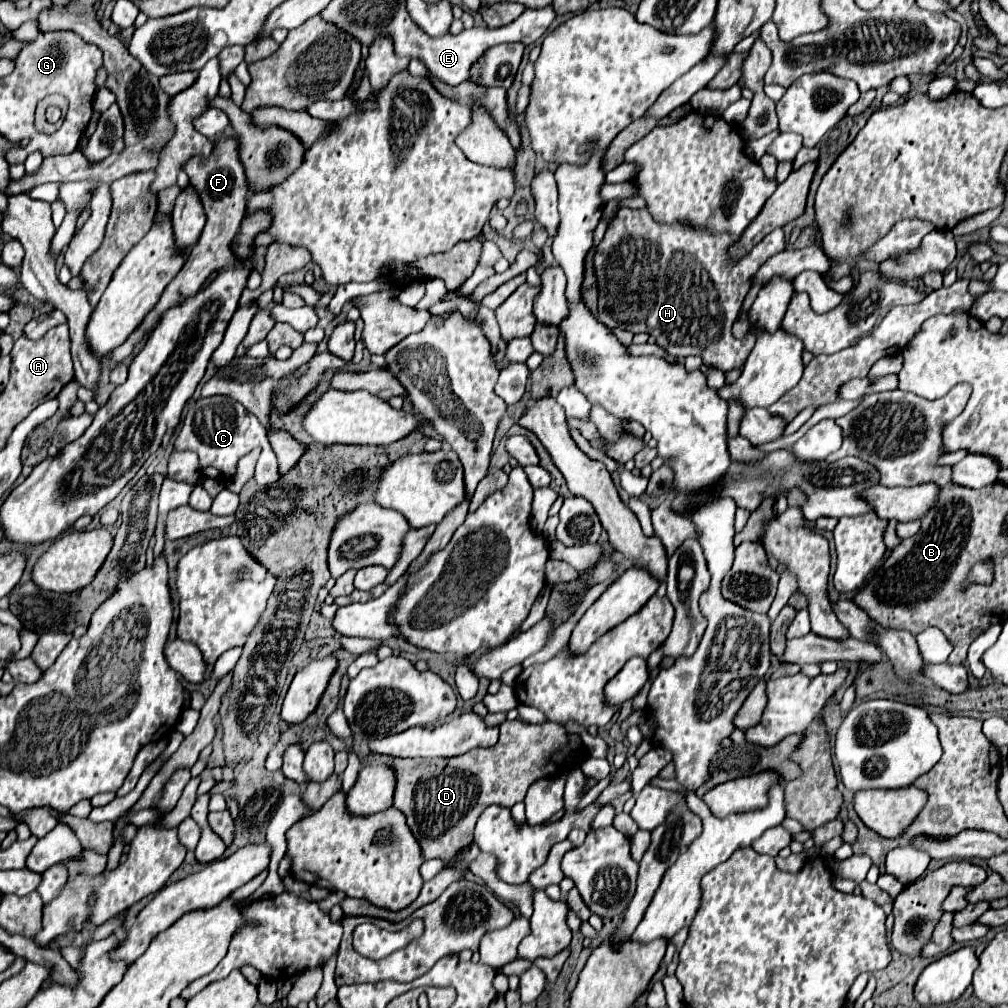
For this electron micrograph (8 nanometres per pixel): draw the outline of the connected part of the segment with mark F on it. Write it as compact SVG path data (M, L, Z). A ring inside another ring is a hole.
M222 134L220 140L214 144L214 152L208 160L192 160L192 164L188 164L188 168L184 168L184 172L190 176L192 186L196 188L202 206L206 210L206 226L204 232L198 240L198 244L192 248L192 252L188 254L182 270L178 272L178 276L166 286L166 290L162 292L158 304L150 310L150 314L142 320L142 324L128 336L128 340L124 344L120 344L118 348L114 348L108 354L108 360L114 364L120 364L126 356L130 356L136 348L138 342L142 342L162 320L162 314L168 308L180 306L186 298L194 296L200 290L200 284L206 280L206 276L220 268L220 266L236 266L240 264L240 260L236 260L236 254L232 252L232 240L240 228L240 222L244 218L244 204L246 204L246 196L248 196L248 184L244 180L244 168L240 168L240 160L236 160L236 140L234 136Z

